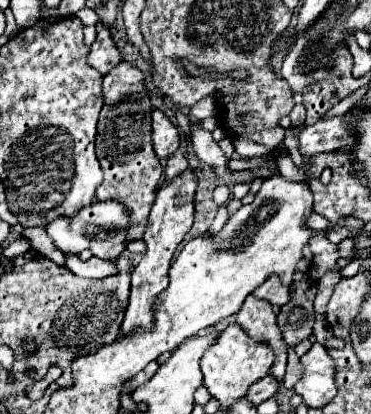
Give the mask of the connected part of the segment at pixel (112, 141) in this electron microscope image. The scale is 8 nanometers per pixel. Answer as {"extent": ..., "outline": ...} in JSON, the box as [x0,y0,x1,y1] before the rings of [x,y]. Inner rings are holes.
{"extent":[95,62,163,240],"outline":[[[119,62],[107,76],[103,76],[105,104],[99,114],[95,150],[99,164],[105,172],[101,186],[97,188],[97,200],[119,200],[129,210],[129,226],[125,230],[127,240],[141,240],[147,226],[149,210],[155,202],[163,168],[153,152],[151,144],[151,98],[145,88],[145,74],[131,62]]]}

